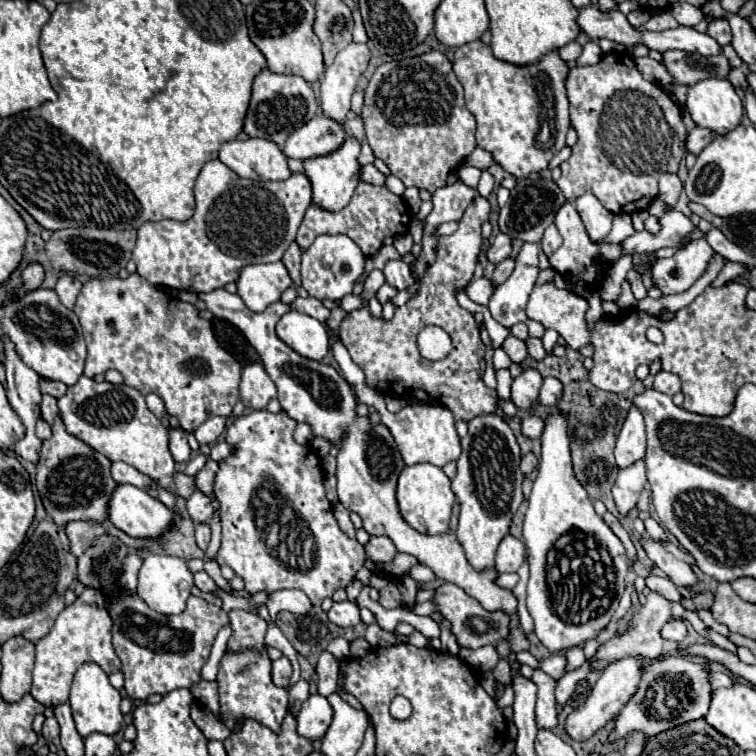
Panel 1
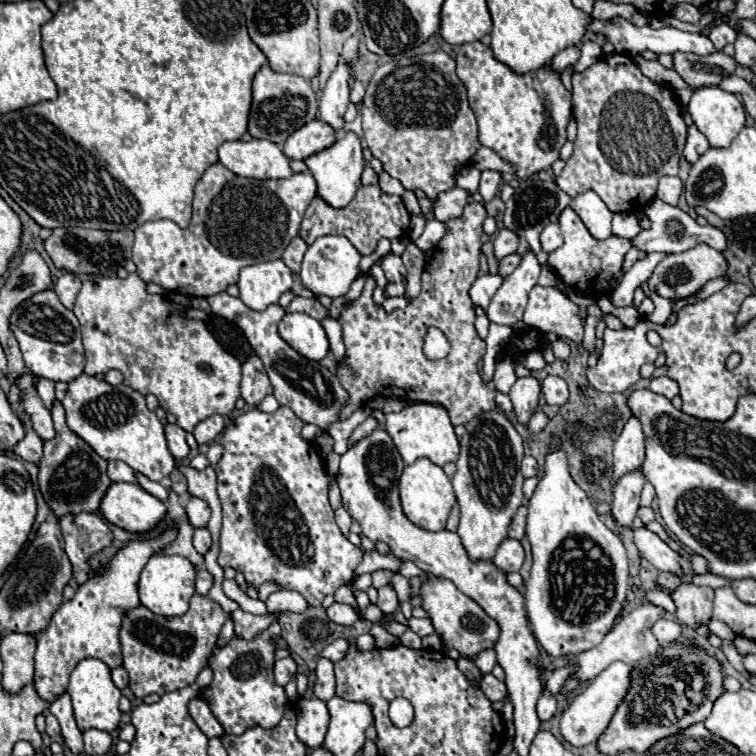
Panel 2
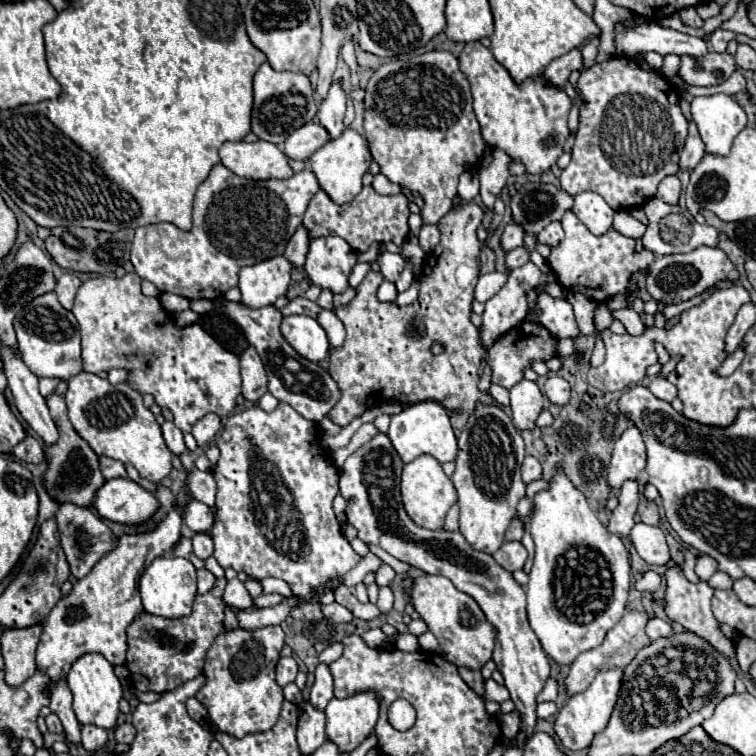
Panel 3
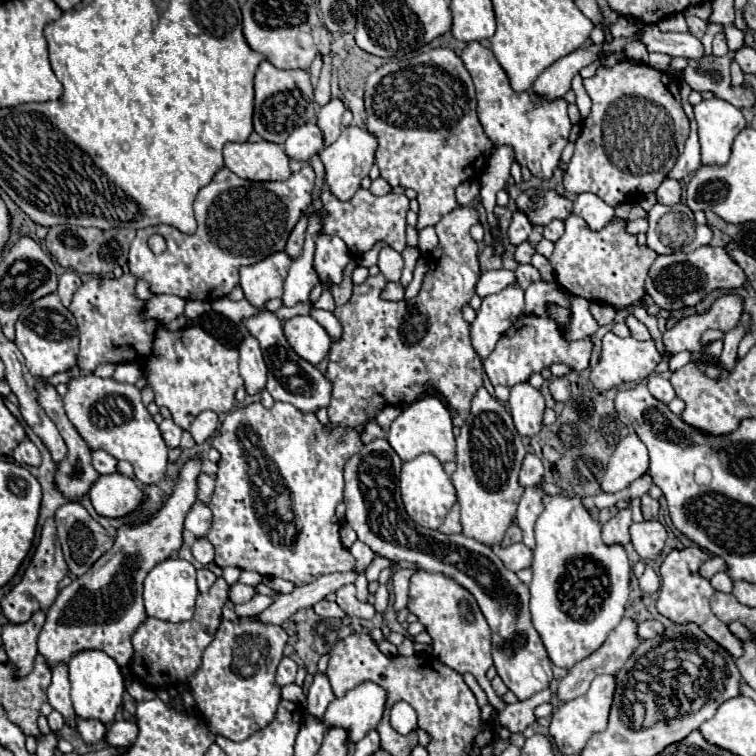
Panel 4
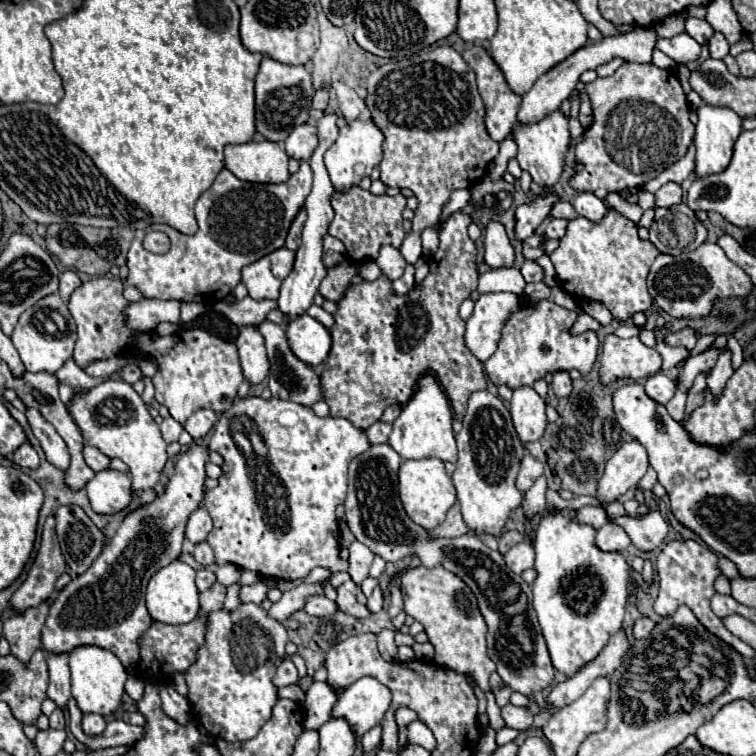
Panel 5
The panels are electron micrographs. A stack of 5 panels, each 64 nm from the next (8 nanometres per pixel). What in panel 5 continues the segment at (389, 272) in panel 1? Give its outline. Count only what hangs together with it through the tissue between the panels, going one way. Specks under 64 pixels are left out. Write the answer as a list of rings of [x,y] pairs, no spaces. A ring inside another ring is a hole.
[[[390,244],[380,248],[380,256],[378,256],[376,264],[380,266],[382,274],[388,276],[390,280],[398,280],[404,274],[404,268],[406,268],[406,260],[402,258],[400,250],[390,246]]]

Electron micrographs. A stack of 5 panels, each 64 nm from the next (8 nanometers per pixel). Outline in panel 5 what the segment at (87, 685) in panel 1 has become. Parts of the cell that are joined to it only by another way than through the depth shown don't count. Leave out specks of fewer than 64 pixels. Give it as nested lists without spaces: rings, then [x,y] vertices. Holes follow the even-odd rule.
[[[78,646],[70,652],[70,674],[72,674],[72,696],[76,698],[82,712],[96,712],[102,716],[110,716],[122,700],[126,670],[122,662],[104,648],[98,646]]]

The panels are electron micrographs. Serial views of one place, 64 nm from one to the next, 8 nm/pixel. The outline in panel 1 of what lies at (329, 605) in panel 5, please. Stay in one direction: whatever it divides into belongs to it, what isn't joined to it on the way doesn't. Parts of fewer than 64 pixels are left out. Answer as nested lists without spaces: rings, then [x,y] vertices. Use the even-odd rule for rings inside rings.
[[[334,602],[334,606],[328,612],[330,622],[334,622],[340,628],[352,628],[360,624],[360,612],[356,602]]]

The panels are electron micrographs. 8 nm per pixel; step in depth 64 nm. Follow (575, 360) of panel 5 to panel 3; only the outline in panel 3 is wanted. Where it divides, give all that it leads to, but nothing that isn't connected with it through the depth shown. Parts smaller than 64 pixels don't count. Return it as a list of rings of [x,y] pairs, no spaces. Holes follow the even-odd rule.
[[[524,320],[508,334],[496,340],[496,344],[486,352],[486,364],[492,370],[492,384],[500,384],[504,388],[512,388],[524,378],[524,370],[530,368],[534,362],[548,362],[550,358],[558,356],[558,340],[542,328],[542,324],[534,324],[532,320]]]

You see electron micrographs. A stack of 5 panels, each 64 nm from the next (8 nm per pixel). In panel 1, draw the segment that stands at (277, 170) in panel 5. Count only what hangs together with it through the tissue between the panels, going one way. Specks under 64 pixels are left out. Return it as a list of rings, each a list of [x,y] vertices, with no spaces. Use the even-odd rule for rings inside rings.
[[[264,138],[224,142],[220,148],[220,162],[224,162],[238,176],[260,182],[286,180],[292,174],[284,152],[274,142]]]

